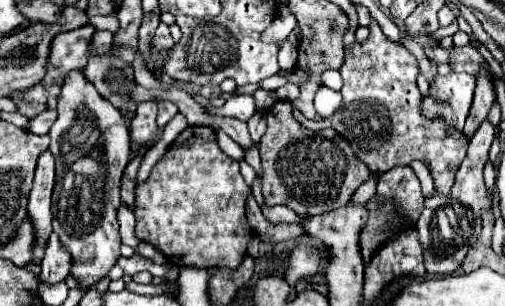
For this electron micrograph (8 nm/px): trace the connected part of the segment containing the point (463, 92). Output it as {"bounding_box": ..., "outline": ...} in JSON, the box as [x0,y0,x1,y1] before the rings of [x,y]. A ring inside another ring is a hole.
{"bounding_box":[421,73,475,131],"outline":[[[467,73],[435,75],[429,93],[421,97],[421,113],[425,119],[443,119],[455,131],[463,131],[469,105],[473,101],[475,77]]]}

